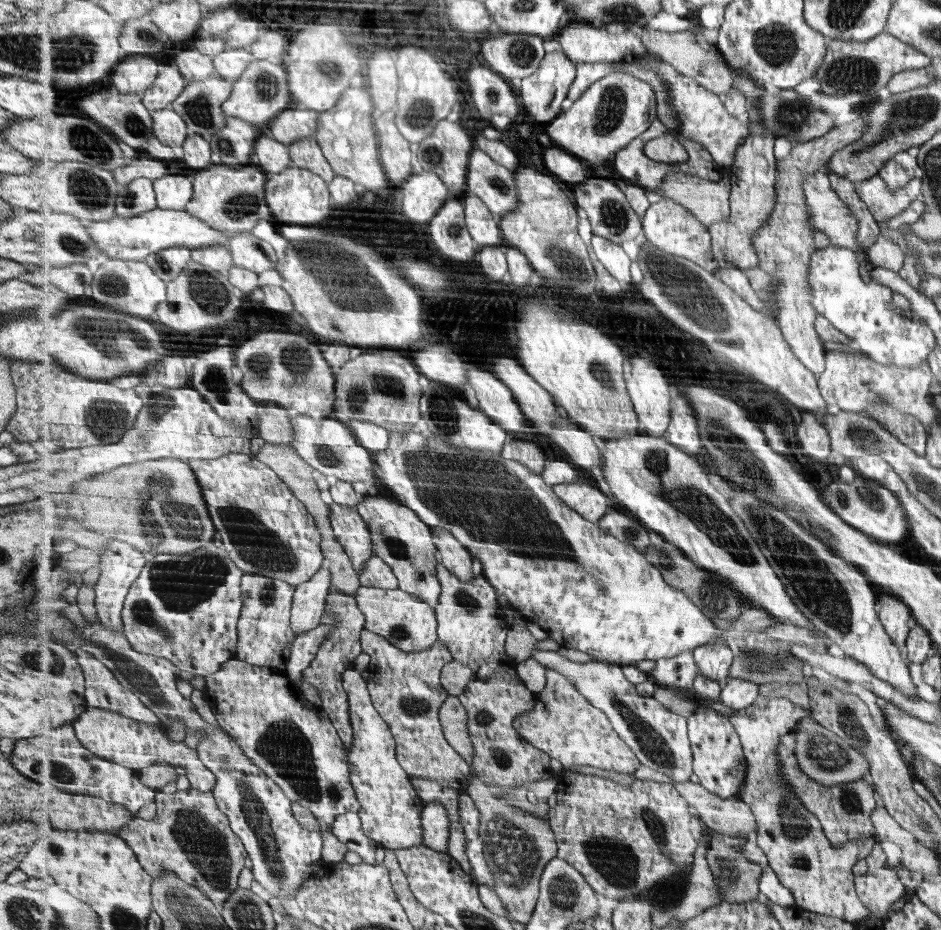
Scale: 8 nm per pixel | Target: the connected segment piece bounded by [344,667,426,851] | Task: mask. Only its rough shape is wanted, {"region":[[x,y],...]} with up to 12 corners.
{"region":[[344,672],[346,750],[365,833],[394,851],[424,844],[426,803],[397,758],[368,681]]}

